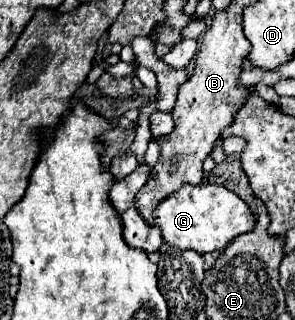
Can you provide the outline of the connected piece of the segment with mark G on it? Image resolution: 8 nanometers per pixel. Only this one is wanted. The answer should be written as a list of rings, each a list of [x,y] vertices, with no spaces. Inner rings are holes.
[[[216,184],[182,186],[176,194],[168,196],[168,200],[160,202],[160,206],[154,210],[154,220],[162,230],[164,242],[180,250],[192,248],[200,254],[222,250],[234,238],[252,232],[256,226],[256,218],[246,202],[228,188]]]

